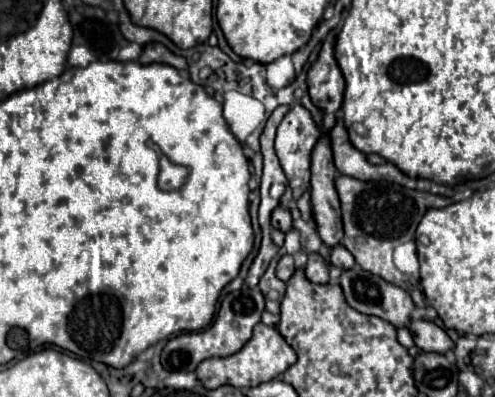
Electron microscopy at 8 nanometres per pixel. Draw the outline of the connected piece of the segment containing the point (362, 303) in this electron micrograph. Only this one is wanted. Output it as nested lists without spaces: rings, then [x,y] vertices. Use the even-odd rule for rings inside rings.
[[[351,267],[351,269],[345,269],[339,277],[339,285],[343,289],[343,297],[347,301],[347,305],[351,305],[355,311],[359,313],[365,313],[365,315],[375,315],[375,317],[381,317],[385,321],[389,321],[391,325],[395,327],[405,327],[409,323],[409,315],[413,311],[413,301],[409,297],[409,293],[397,285],[391,285],[391,283],[385,283],[379,275],[373,275],[373,273],[367,273],[365,269],[357,269]],[[357,271],[359,271],[359,279],[357,279]]]

